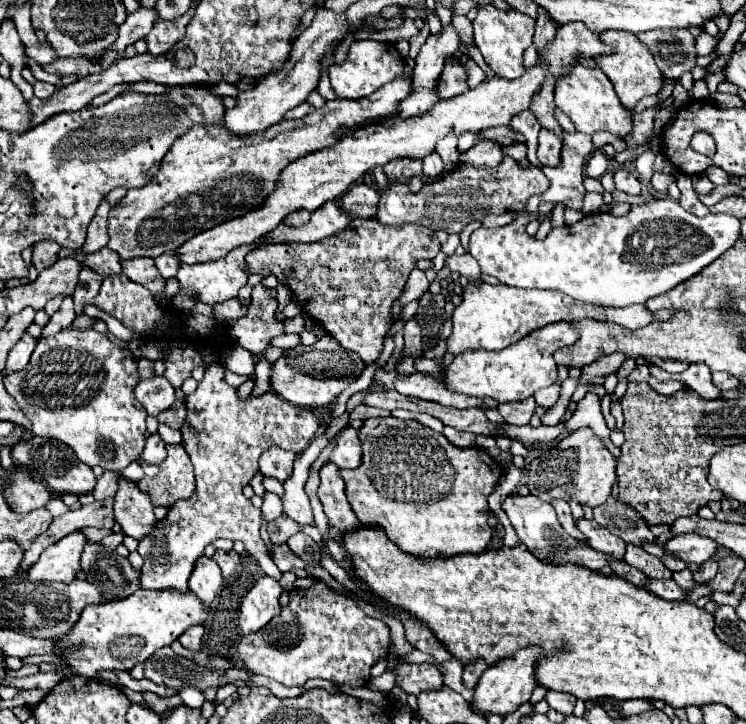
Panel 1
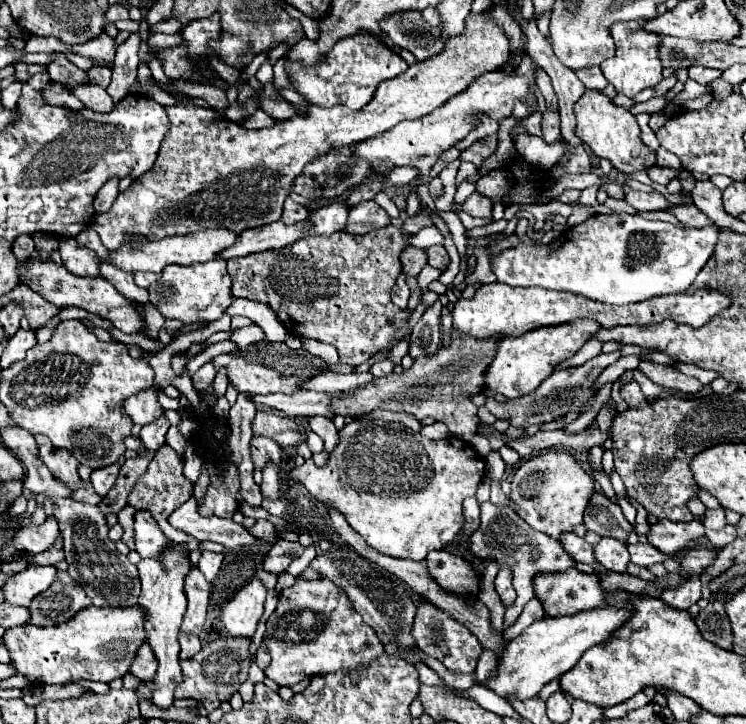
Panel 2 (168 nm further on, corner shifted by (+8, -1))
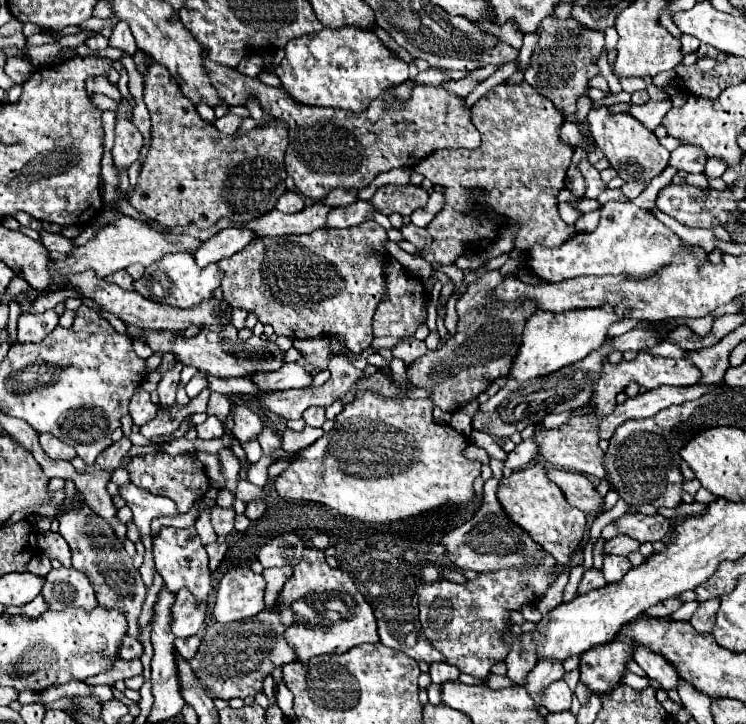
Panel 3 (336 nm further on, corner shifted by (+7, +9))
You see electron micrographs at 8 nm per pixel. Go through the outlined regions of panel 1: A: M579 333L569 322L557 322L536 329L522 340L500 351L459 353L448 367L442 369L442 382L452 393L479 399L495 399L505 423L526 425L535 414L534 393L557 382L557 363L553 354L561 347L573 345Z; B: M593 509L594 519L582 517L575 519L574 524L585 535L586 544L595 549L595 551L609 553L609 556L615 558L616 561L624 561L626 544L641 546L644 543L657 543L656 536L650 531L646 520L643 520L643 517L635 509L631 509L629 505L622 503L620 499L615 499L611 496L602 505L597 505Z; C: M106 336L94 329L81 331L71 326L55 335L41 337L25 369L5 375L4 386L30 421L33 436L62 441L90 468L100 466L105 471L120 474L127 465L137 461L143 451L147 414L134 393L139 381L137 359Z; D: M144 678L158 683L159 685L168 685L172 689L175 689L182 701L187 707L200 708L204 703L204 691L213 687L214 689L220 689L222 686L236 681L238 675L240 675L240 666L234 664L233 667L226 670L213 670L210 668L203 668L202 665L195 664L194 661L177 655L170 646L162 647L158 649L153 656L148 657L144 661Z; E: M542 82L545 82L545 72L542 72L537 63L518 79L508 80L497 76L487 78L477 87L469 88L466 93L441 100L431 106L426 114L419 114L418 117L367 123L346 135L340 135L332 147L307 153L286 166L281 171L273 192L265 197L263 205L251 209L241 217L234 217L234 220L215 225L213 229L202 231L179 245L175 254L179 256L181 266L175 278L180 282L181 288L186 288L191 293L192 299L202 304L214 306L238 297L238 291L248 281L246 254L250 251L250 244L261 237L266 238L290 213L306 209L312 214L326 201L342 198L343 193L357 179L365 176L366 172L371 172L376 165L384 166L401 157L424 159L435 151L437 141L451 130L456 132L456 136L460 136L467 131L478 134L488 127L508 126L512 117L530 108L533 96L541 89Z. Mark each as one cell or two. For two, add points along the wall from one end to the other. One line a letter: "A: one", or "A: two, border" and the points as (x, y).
A: two, border (532, 396), (515, 400), (498, 404)
B: two, border (593, 520), (610, 531), (627, 543)
C: one
D: two, border (178, 692), (185, 685), (197, 688), (202, 692)
E: two, border (249, 245), (241, 244), (213, 260), (181, 264)

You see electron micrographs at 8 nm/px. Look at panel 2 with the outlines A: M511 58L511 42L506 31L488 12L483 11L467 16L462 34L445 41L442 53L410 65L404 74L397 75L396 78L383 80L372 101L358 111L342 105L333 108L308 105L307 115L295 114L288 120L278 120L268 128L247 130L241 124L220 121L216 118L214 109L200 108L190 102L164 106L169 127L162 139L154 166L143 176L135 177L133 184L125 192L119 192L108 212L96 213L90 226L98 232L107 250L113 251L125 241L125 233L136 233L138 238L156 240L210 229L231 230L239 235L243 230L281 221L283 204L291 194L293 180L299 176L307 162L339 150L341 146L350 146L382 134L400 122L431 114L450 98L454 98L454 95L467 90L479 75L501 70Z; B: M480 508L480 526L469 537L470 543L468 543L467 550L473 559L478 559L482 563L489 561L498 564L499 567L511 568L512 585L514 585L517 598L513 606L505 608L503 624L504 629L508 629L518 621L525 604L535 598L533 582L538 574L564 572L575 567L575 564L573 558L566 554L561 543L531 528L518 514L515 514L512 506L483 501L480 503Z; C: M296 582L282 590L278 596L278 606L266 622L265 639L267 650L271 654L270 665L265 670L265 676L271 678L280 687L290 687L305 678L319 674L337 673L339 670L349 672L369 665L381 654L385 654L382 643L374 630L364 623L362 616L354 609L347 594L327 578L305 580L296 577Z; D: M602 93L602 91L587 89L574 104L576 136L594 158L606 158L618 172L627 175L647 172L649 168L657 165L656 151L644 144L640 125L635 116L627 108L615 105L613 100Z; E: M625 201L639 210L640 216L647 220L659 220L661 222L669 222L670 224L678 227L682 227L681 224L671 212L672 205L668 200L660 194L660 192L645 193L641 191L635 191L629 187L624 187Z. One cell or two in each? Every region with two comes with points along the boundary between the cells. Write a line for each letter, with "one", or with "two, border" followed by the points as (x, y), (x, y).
A: one
B: one
C: one
D: one
E: two, border (639, 211), (654, 211), (668, 211)

